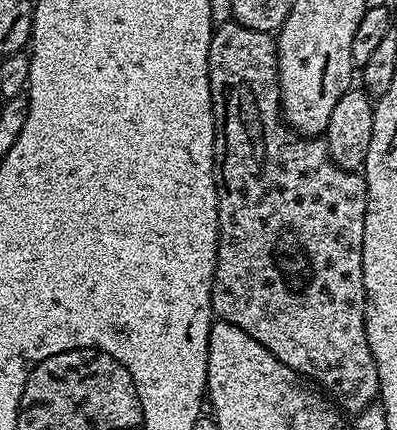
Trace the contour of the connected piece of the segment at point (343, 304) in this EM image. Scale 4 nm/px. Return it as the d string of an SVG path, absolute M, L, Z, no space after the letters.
M234 20L221 22L212 31L208 53L210 96L216 125L216 195L218 196L218 224L220 235L216 245L216 271L212 277L212 313L219 321L242 328L246 336L254 336L262 348L266 348L282 364L305 379L311 380L337 407L345 411L359 412L377 401L380 393L378 368L366 340L366 299L364 297L364 269L362 268L362 244L366 224L368 189L363 173L338 168L328 151L327 141L320 136L296 133L284 120L280 109L280 65L276 55L276 38L266 32L254 32Z

